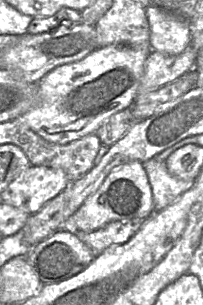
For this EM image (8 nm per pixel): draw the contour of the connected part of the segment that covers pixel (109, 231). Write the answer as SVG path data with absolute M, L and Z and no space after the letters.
M145 219L114 221L93 232L75 232L97 256L108 248L127 242L142 226Z

